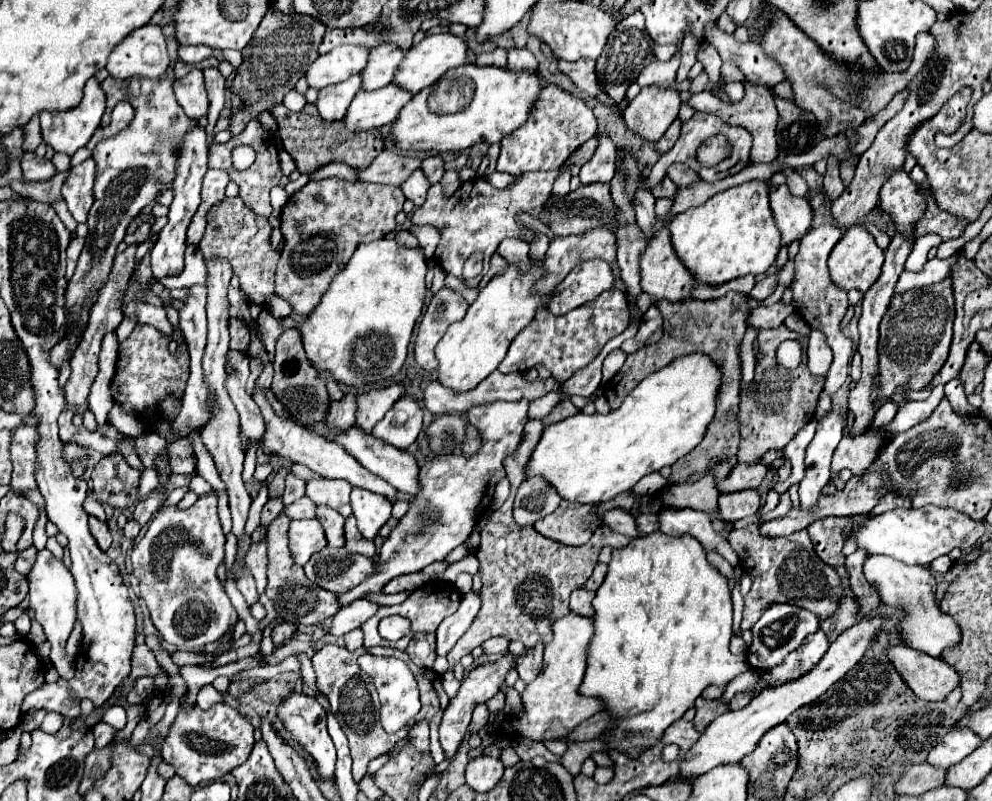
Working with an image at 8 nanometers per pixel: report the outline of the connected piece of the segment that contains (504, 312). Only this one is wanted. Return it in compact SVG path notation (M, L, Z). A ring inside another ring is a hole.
M539 261L533 263L531 271L525 275L521 275L515 265L509 265L503 275L493 277L491 283L487 283L487 287L481 289L479 297L469 307L467 315L461 321L455 321L447 329L447 333L439 341L439 345L435 347L435 357L439 361L437 381L443 387L453 389L455 393L463 393L463 391L475 389L475 385L479 385L479 381L483 381L497 369L497 365L503 361L511 341L517 337L517 333L521 329L525 329L531 323L535 309L539 305L547 307L547 301L551 299L551 295L539 297L539 295L531 293L531 287L539 277L541 277Z

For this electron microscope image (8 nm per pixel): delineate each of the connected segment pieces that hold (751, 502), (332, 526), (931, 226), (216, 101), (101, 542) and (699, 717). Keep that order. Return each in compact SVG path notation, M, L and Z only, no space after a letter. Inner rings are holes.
M743 489L737 493L719 495L719 513L725 521L737 521L759 511L759 493L755 489Z
M325 505L317 507L317 519L325 531L325 539L329 541L327 545L329 547L343 547L345 545L345 535L343 535L345 519Z
M921 187L921 193L927 197L927 213L919 219L919 225L915 225L915 237L921 237L925 233L937 233L943 241L955 239L963 233L967 221L959 221L959 217L951 217L949 213L943 213L935 201L931 201L929 189Z
M209 67L203 71L205 75L205 89L207 89L207 95L209 95L209 115L207 115L207 141L209 145L213 145L213 129L215 129L215 123L219 119L219 113L223 109L223 103L225 103L225 79L223 75L215 69L215 67Z
M89 517L89 529L91 529L91 535L97 541L99 549L107 551L111 547L111 533L109 533L107 523L103 523L103 521L95 519L95 517Z
M699 697L699 699L695 701L695 709L697 709L697 715L695 715L693 723L695 723L695 729L697 729L699 733L703 733L703 731L711 725L711 721L713 721L715 717L719 717L719 715L723 715L723 713L729 711L729 703L723 701L723 699L713 699L713 701L709 701L709 699Z

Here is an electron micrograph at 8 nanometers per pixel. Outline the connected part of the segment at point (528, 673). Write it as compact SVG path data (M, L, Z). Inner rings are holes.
M537 643L523 655L515 657L515 669L525 683L531 683L539 675L541 665L543 665L543 643Z

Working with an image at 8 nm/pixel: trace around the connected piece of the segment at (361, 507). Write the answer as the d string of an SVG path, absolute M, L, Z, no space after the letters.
M365 489L351 491L351 507L365 539L375 539L379 529L391 519L391 503L377 493L367 493Z

